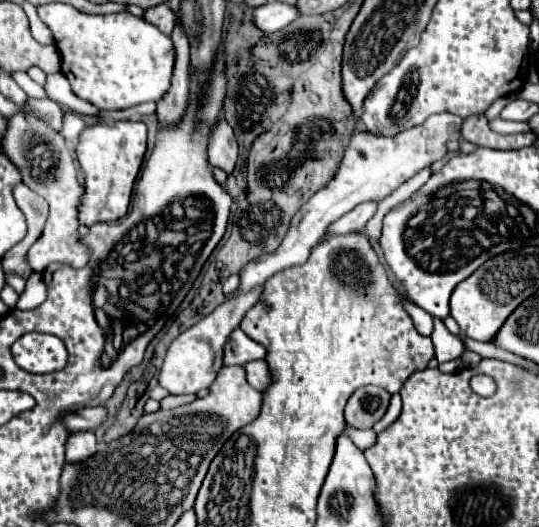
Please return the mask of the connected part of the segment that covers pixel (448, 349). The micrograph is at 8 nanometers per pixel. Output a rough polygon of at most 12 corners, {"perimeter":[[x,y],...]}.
{"perimeter":[[434,318],[434,348],[440,364],[456,360],[466,350],[460,336]]}

